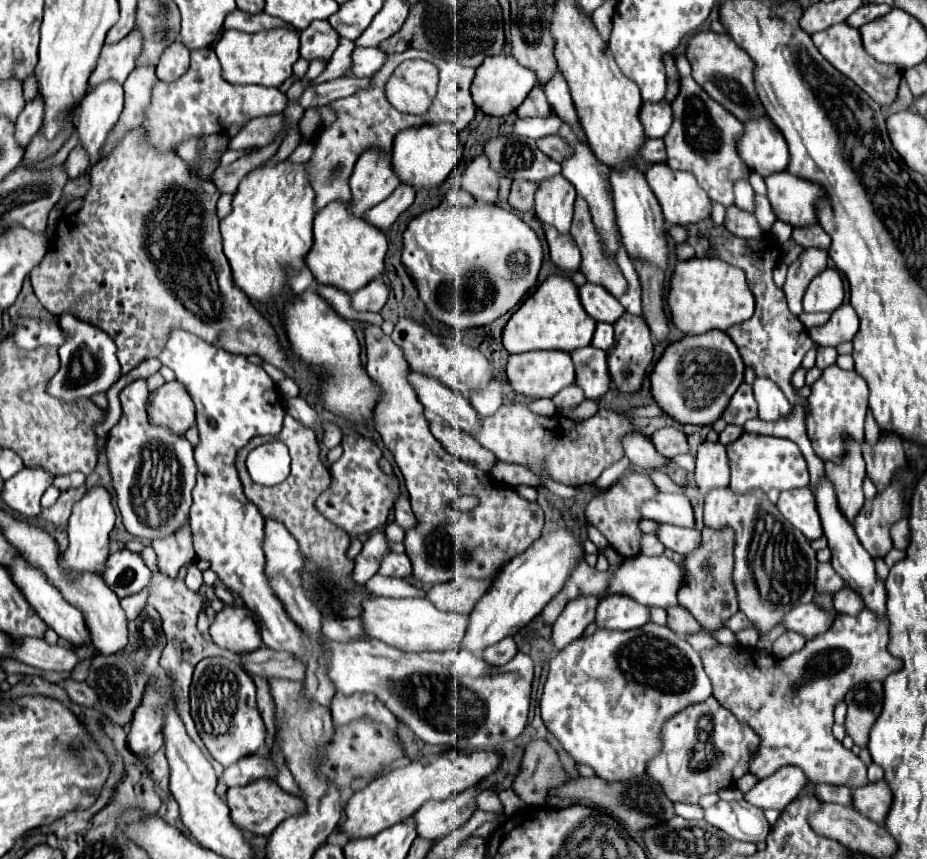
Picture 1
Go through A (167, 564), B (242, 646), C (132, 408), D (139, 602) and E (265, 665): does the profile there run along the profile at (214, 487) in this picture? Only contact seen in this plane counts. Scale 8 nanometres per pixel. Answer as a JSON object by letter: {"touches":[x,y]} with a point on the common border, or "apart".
{"A":{"touches":[191,542]},"B":{"touches":[257,623]},"C":{"touches":[194,485]},"D":"apart","E":{"touches":[286,652]}}

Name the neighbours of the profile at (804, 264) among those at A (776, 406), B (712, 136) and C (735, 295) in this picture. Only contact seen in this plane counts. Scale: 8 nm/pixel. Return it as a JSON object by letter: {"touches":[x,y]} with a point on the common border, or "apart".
{"A":"apart","B":"apart","C":"apart"}

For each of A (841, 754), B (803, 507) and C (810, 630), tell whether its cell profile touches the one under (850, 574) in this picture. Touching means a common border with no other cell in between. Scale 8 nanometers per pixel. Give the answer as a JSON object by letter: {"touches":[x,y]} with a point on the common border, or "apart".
{"A":{"touches":[874,611]},"B":{"touches":[817,511]},"C":"apart"}

